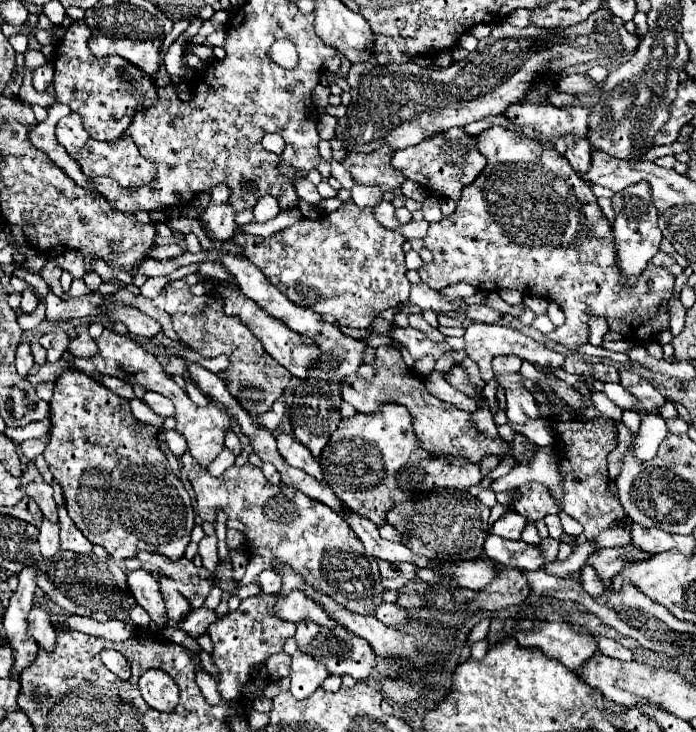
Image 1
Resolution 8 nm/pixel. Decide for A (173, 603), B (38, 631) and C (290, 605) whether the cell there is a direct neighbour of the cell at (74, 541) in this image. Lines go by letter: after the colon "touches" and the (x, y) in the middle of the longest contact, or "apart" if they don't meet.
A: apart
B: apart
C: apart

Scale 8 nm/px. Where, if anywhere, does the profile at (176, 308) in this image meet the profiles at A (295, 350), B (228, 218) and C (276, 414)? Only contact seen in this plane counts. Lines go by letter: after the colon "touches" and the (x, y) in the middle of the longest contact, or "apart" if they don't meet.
A: touches (251, 333)
B: apart
C: touches (269, 407)

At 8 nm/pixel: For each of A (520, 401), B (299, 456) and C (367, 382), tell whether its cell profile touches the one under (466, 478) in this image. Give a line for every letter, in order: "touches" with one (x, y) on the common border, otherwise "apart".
A: apart
B: touches (321, 468)
C: touches (415, 433)

